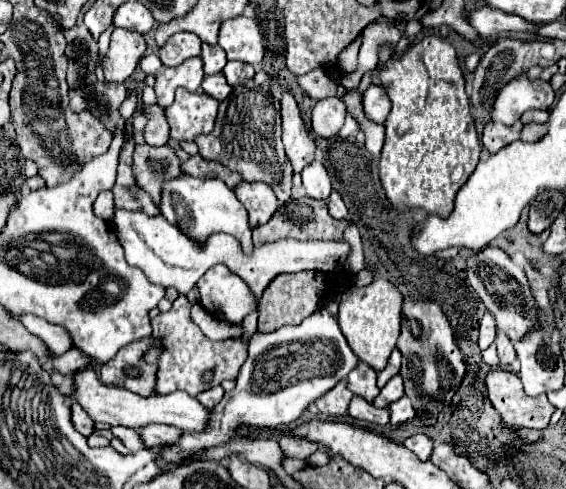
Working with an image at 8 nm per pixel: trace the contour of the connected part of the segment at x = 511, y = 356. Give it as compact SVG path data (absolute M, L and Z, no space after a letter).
M497 332L495 346L497 346L497 354L499 354L499 360L501 360L501 366L509 366L517 358L515 352L513 352L511 340L503 332Z

